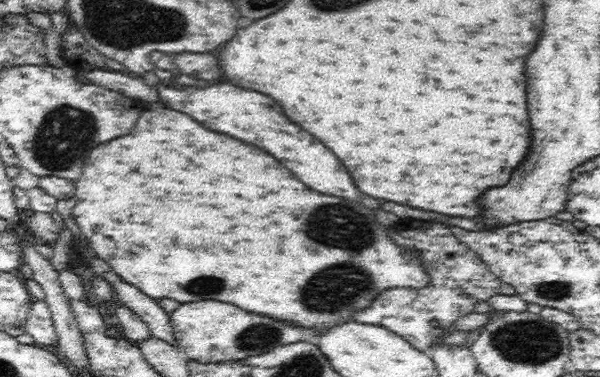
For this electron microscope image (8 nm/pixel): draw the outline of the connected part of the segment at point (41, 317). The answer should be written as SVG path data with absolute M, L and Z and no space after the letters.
M32 300L31 309L27 318L27 333L32 335L38 346L51 345L57 352L58 336L48 305L41 300Z

